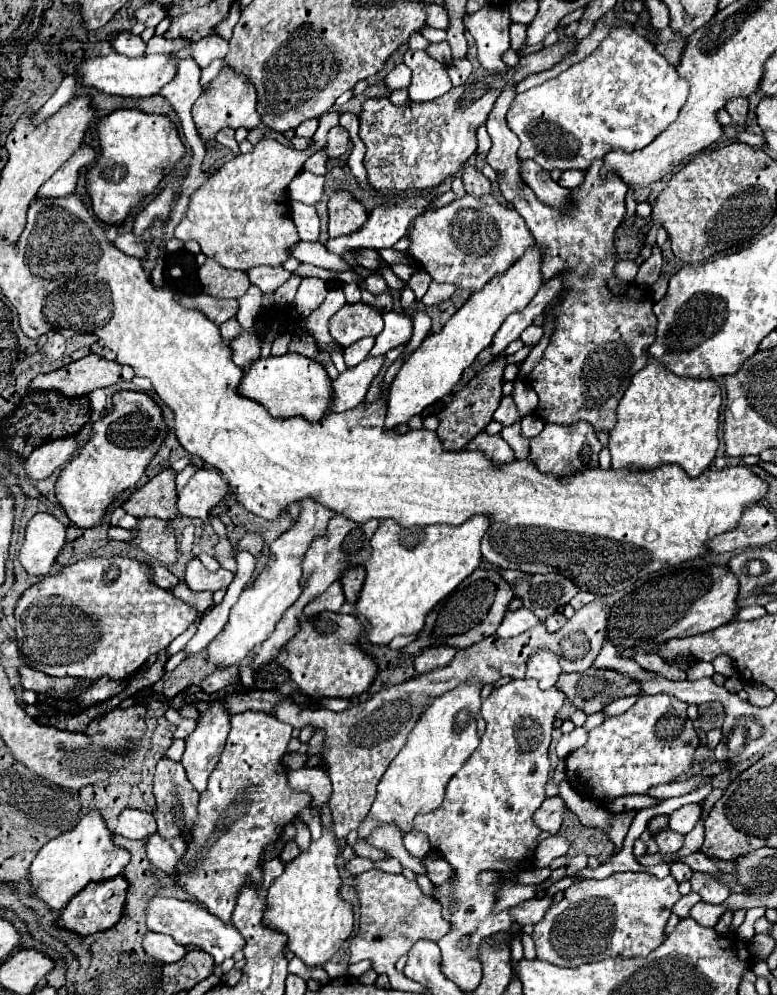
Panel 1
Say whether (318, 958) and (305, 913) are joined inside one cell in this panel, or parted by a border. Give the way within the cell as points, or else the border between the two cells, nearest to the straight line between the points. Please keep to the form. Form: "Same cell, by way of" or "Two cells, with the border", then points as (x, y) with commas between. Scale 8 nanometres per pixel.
Same cell, by way of (313, 942)

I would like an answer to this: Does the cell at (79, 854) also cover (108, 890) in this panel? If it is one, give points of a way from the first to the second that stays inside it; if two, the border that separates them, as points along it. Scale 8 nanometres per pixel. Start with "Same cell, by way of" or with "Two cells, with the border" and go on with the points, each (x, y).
Two cells, with the border (64, 908), (75, 895), (86, 889), (88, 884), (113, 879), (117, 875), (122, 875)

